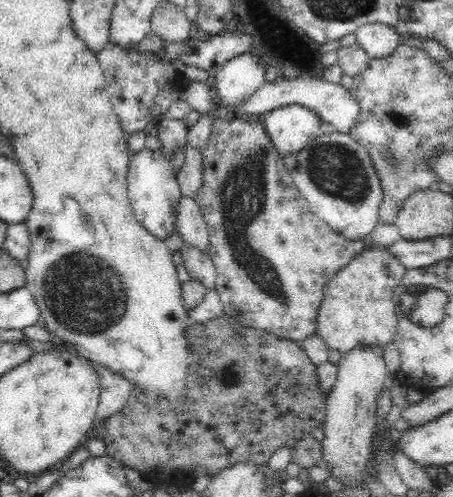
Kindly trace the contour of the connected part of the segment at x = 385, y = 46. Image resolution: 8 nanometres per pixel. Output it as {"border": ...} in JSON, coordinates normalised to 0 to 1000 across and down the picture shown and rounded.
{"border":[[[839,44],[810,46],[781,62],[786,85],[815,109],[817,119],[850,115],[885,87],[868,52]]]}

